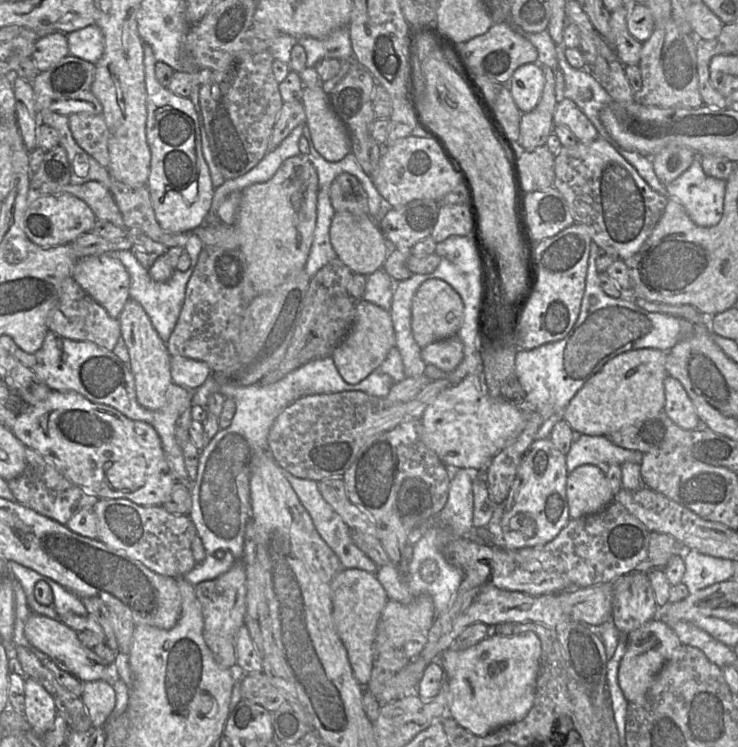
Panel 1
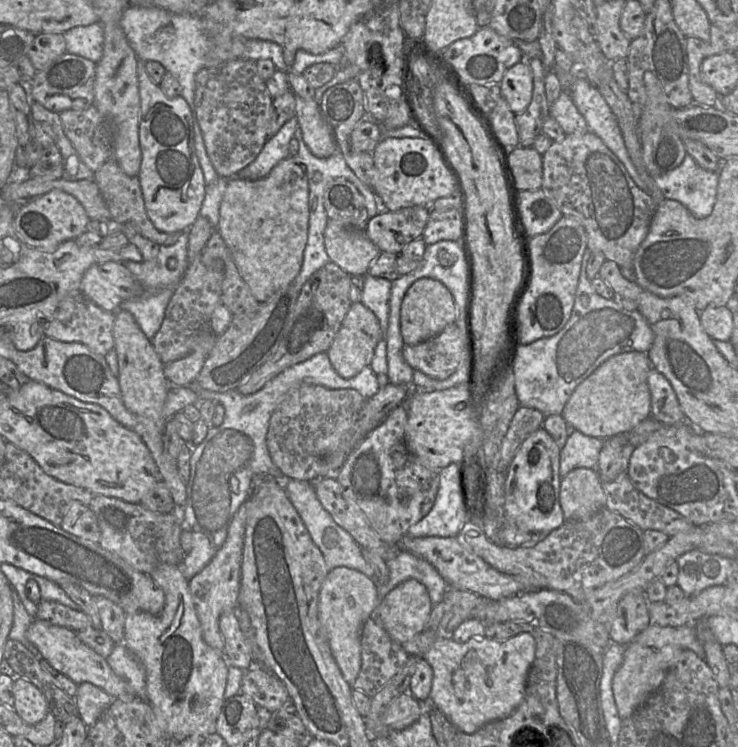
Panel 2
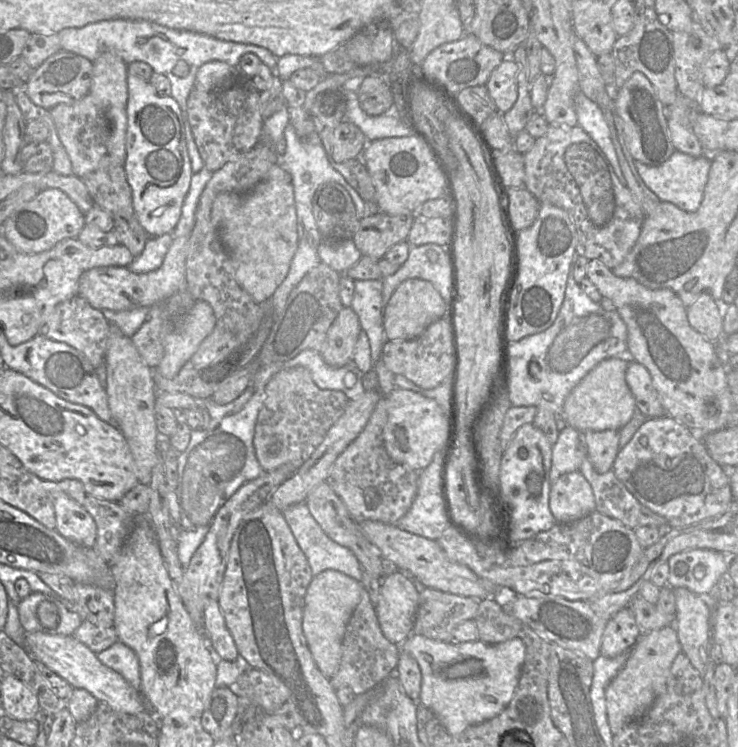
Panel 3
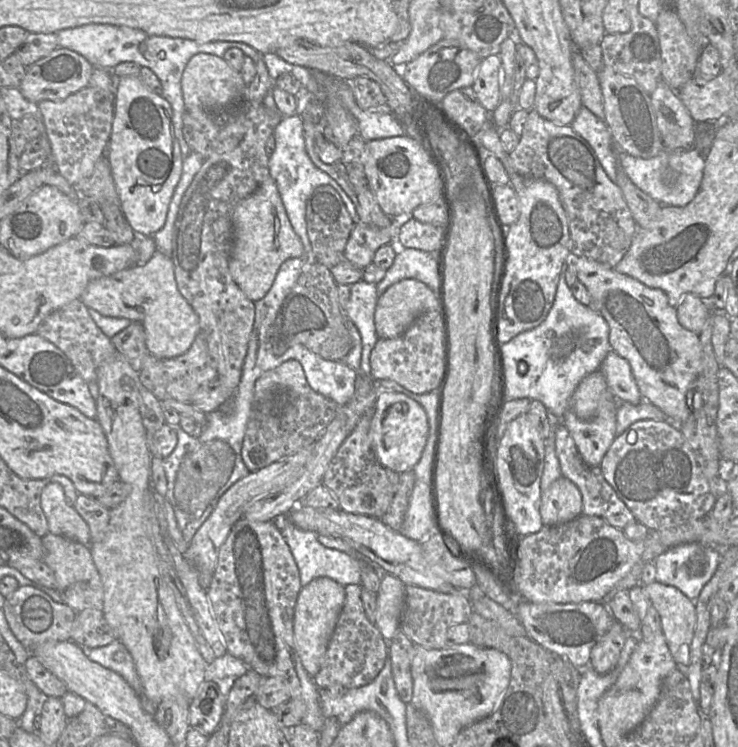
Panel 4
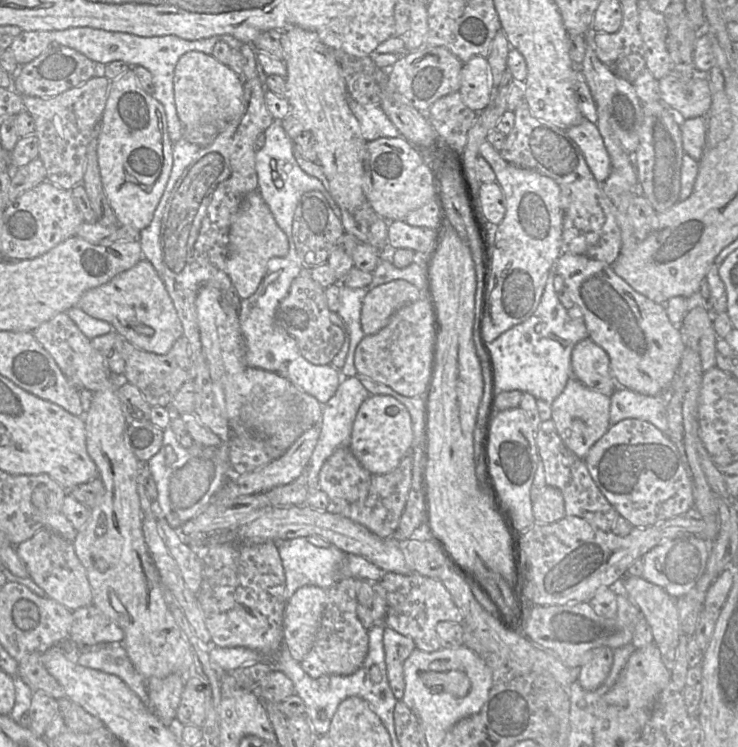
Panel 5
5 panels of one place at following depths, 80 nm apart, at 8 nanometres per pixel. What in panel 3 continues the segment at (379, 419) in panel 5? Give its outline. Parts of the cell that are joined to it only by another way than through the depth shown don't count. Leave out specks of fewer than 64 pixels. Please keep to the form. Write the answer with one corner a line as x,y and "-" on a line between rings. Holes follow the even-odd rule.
396,388
383,395
383,397
386,400
387,410
387,422
383,430
383,441
386,451
393,461
413,470
421,471
431,463
438,451
442,451
445,458
449,457
455,438
455,409
453,400
450,412
445,412
435,400
412,390

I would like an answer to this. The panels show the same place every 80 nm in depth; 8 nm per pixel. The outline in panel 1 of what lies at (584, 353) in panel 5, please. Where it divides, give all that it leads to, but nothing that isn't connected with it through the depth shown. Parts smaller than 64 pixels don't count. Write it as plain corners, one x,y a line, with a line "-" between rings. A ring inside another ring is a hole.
668,375
664,380
664,390
663,412
680,428
697,430
701,421
682,384

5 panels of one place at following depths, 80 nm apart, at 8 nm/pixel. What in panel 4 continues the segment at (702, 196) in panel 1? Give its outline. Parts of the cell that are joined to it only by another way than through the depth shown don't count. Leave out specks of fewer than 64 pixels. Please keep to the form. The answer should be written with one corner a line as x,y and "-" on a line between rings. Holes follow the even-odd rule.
696,149
684,151
663,151
658,156
643,159
626,152
617,153
619,166
640,190
650,195
661,205
683,207
696,196
705,167
705,158

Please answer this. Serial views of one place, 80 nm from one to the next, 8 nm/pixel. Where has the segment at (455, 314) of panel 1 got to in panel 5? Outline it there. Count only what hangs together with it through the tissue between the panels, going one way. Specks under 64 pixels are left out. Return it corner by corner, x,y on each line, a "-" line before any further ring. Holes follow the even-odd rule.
393,280
370,289
364,297
361,309
361,327
365,335
378,333
401,307
421,297
430,300
430,292
421,291
406,280

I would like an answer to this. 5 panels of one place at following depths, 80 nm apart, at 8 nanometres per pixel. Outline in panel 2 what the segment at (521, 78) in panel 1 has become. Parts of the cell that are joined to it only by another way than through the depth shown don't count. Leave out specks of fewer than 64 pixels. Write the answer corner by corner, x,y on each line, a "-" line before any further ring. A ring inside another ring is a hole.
521,61
510,67
499,84
501,96
518,114
530,104
533,96
534,81
527,61

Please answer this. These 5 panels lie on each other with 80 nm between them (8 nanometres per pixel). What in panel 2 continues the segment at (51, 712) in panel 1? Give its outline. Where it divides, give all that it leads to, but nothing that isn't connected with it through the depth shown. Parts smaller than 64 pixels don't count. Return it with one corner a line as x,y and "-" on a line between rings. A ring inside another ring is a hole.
15,677
13,683
14,704
12,709
27,723
36,724
49,713
43,693
30,681

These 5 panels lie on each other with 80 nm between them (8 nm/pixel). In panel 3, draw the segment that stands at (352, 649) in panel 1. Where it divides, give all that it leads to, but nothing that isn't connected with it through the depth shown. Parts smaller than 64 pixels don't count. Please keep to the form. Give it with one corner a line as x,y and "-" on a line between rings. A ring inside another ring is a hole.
326,570
309,584
303,611
303,633
319,670
328,678
337,671
347,624
361,599
362,583
337,570

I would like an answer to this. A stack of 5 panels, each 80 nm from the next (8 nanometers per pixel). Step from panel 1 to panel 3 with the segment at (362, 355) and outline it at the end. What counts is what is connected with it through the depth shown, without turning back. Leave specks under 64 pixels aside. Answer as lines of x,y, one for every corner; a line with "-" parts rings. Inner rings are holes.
350,306
343,307
328,330
321,350
324,361
333,367
350,364
361,332
362,328
357,314

